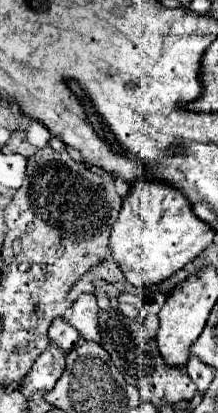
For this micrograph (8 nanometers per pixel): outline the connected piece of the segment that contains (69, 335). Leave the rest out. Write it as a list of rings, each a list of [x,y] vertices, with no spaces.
[[[56,317],[50,325],[50,341],[56,343],[58,347],[62,347],[64,351],[70,351],[78,345],[80,333],[64,319],[64,317]]]

